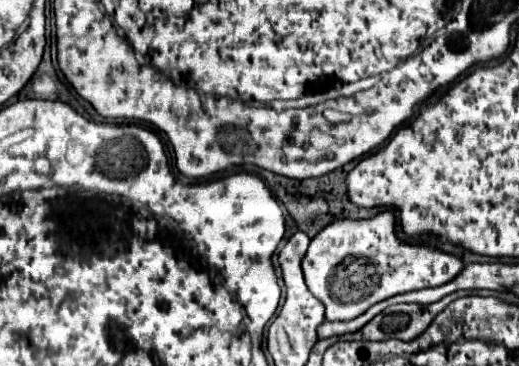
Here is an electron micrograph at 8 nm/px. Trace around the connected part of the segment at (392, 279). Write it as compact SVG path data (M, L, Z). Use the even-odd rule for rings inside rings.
M379 212L369 220L337 220L309 244L303 274L311 294L323 302L327 320L353 320L391 296L443 286L461 272L459 258L435 248L405 244L395 236L395 214Z

